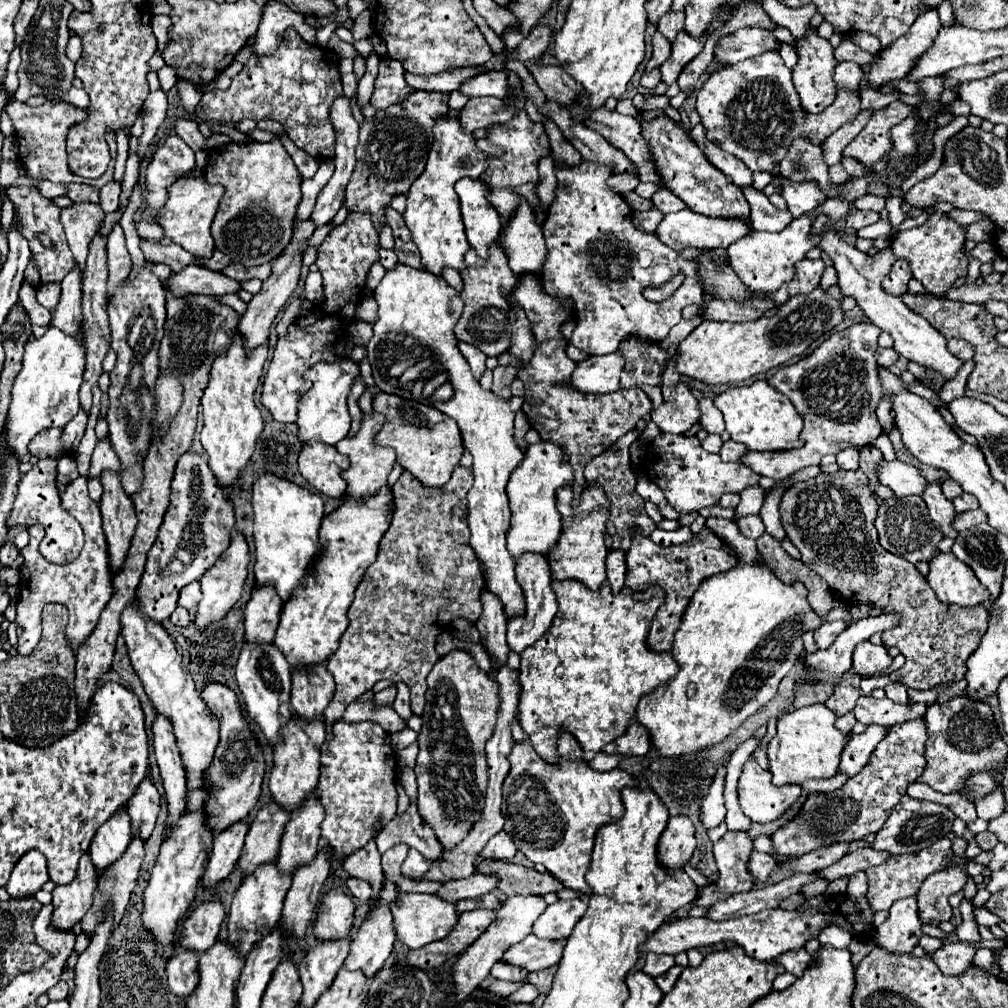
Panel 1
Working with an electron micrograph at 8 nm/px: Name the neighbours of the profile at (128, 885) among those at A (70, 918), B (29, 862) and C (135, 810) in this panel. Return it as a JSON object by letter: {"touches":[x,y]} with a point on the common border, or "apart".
{"A":{"touches":[92,900]},"B":"apart","C":{"touches":[139,838]}}

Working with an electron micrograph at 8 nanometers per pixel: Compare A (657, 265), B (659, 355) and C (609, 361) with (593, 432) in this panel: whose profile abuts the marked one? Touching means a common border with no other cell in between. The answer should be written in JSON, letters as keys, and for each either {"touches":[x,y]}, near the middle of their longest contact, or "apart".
{"A":{"touches":[546,291]},"B":{"touches":[630,387]},"C":{"touches":[588,392]}}

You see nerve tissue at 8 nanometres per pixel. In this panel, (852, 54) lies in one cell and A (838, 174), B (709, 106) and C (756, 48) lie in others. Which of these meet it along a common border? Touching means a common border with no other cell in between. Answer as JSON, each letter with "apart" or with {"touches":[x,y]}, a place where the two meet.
{"A":"apart","B":{"touches":[851,62]},"C":"apart"}

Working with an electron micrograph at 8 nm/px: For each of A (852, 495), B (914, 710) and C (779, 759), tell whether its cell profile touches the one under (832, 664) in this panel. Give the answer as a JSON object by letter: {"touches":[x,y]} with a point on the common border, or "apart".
{"A":{"touches":[896,621]},"B":"apart","C":{"touches":[808,705]}}

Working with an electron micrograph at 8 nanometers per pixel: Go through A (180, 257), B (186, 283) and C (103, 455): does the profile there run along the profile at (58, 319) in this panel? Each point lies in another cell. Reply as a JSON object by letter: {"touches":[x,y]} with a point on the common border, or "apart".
{"A":"apart","B":"apart","C":"apart"}

